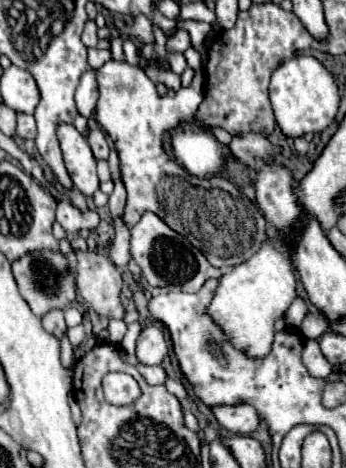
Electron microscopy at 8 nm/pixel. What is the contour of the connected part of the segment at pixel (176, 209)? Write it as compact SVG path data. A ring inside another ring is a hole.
M112 59L98 69L98 89L100 99L94 111L94 121L114 141L120 157L122 181L128 191L124 223L134 227L142 213L152 211L170 229L184 235L214 267L220 269L232 269L252 257L266 239L266 221L260 209L238 187L222 177L192 177L172 161L162 147L166 131L194 117L204 99L204 77L196 75L190 87L182 87L174 95L160 97L156 85L146 77L142 67L132 67L126 61Z

